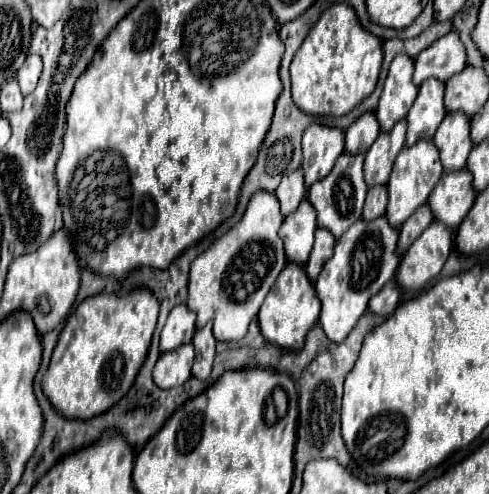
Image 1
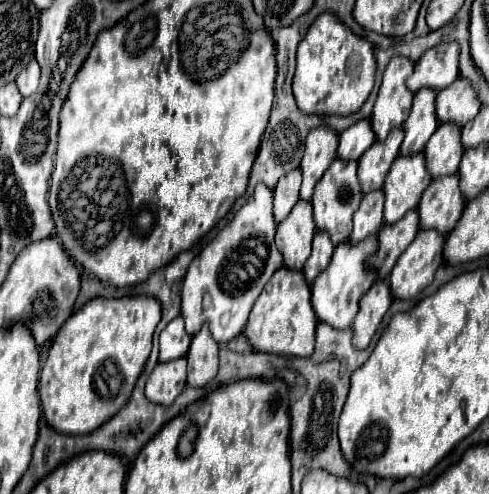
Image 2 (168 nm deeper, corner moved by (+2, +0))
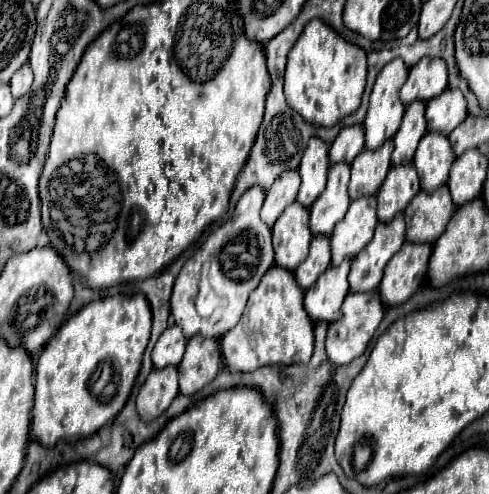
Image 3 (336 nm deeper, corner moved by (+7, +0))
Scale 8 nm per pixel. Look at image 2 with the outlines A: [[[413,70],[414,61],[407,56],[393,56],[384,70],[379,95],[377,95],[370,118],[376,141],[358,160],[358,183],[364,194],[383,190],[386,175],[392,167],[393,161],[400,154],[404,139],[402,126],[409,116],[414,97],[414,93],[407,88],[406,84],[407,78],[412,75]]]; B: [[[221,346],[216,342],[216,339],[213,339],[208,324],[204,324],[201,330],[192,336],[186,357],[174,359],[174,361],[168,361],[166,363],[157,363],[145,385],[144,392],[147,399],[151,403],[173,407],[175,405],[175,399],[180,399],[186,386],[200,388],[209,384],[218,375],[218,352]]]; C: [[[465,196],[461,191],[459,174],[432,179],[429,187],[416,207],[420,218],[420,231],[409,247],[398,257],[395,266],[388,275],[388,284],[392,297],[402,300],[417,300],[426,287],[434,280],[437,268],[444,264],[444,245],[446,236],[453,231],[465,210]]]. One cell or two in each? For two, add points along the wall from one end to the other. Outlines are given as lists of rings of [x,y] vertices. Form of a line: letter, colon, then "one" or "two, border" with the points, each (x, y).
A: two, border (401, 127), (395, 127), (383, 139), (376, 140)
B: two, border (186, 357), (185, 379), (187, 385)
C: two, border (420, 229), (433, 228), (445, 236)

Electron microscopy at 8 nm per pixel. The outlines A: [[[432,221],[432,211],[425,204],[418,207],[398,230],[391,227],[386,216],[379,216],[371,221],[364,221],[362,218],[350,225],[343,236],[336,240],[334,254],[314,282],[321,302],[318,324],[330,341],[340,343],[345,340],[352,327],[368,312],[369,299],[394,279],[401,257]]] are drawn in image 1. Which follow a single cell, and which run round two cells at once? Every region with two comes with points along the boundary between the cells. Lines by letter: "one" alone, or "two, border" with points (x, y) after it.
A: two, border (398, 230), (397, 247), (395, 250), (401, 256)

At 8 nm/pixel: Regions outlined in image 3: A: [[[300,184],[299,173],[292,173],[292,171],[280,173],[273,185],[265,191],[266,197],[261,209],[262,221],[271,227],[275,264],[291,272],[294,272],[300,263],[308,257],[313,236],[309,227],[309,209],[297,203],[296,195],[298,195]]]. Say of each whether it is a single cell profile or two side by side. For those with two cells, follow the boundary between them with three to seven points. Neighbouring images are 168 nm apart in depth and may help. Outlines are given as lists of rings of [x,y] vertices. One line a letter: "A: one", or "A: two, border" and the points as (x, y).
A: two, border (296, 202), (293, 202), (276, 219), (271, 228)

